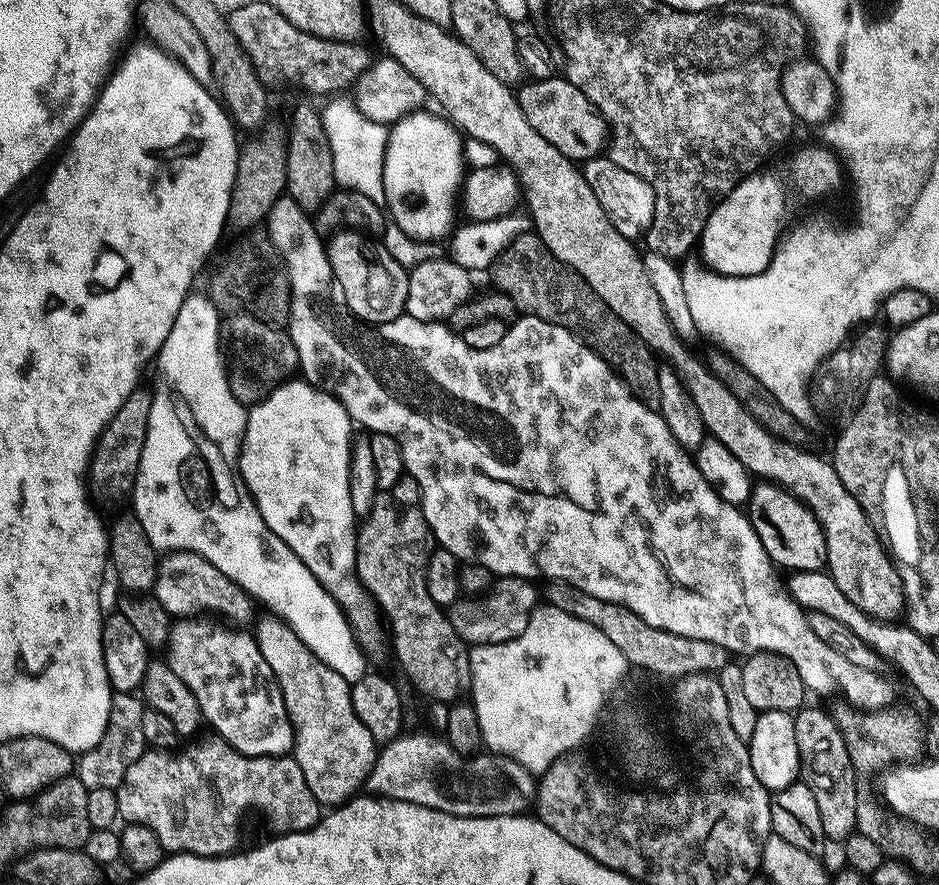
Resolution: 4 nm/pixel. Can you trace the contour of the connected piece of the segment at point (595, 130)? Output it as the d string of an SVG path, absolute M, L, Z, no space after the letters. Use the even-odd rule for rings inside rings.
M566 78L550 80L529 79L519 85L516 92L516 101L526 114L526 122L554 146L554 150L562 150L566 158L573 162L587 162L597 159L605 151L606 141L610 136L607 122L600 111ZM528 83L528 84L527 84Z

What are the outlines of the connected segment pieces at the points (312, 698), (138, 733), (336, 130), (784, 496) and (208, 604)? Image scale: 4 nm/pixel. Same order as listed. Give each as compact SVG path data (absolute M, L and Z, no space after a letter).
M286 623L276 624L275 628L268 626L261 630L258 643L262 658L270 662L270 670L282 686L284 703L290 706L288 717L292 720L294 759L298 766L302 766L302 778L306 778L306 786L310 786L310 794L314 794L317 802L321 806L339 806L353 799L367 781L378 755L376 739L370 734L370 730L366 730L366 726L362 726L358 714L354 714L352 690L342 674L334 674L334 670L324 665Z
M117 692L112 697L108 725L98 742L78 760L78 775L82 786L88 790L117 789L124 780L129 766L146 750L148 736L144 733L144 712L146 705L139 695L131 692Z
M332 98L323 106L322 115L325 134L328 135L330 150L333 154L333 178L335 183L344 190L361 192L366 198L383 201L383 194L379 193L380 158L377 146L387 150L388 140L379 139L378 132L382 130L381 123L371 121L366 114L359 111L351 99Z
M757 483L747 503L746 515L773 565L781 564L792 572L818 572L825 567L827 548L822 526L807 505L787 489L775 483Z
M170 552L159 561L154 599L173 618L200 618L203 617L201 616L203 612L217 612L218 615L233 620L236 626L242 626L238 624L244 624L251 618L252 604L254 605L253 597L242 591L233 580L226 578L226 574L218 570L218 566L214 566L209 560L193 552Z

